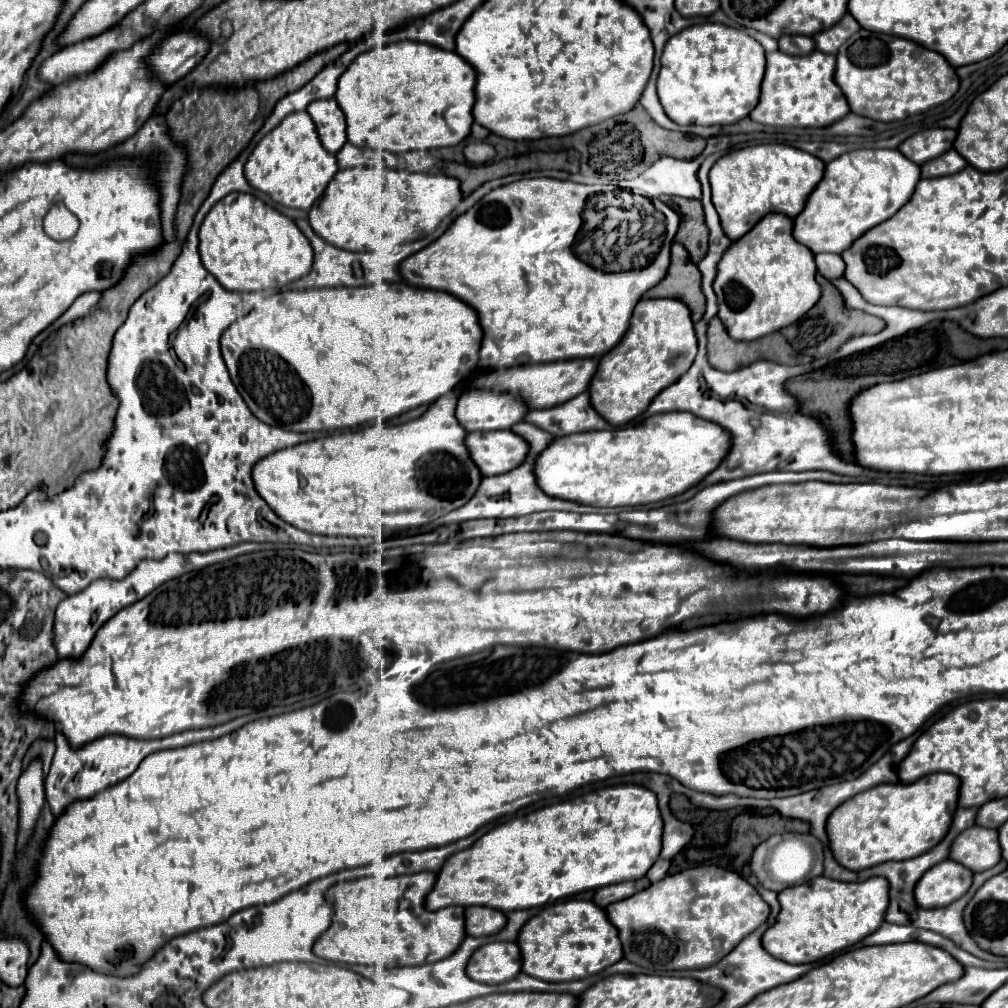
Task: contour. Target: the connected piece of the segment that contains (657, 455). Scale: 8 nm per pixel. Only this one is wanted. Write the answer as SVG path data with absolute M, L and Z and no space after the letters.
M667 412L643 418L641 422L599 432L581 432L577 436L555 438L537 458L537 484L541 484L547 496L557 496L563 500L573 500L579 504L589 504L597 508L615 506L641 506L673 498L687 488L695 486L709 472L713 472L731 448L729 434L717 424L701 420L689 412Z

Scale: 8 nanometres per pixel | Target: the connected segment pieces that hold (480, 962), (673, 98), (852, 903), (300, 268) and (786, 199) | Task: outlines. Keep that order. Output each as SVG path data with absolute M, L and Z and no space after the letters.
M491 942L473 952L467 976L483 984L501 984L521 970L521 952L515 942Z
M695 24L671 36L661 56L657 94L665 114L681 124L735 124L759 102L765 50L743 30L725 24Z
M817 876L809 882L779 892L779 904L781 912L777 922L767 928L761 938L763 948L771 956L785 962L817 962L853 946L881 926L889 904L889 882L881 876L865 882L839 882Z
M227 194L209 210L199 228L199 254L203 266L219 280L223 288L247 292L273 288L275 282L277 286L285 286L305 276L313 264L313 248L295 222L251 194Z
M787 144L747 146L721 156L709 170L709 182L723 232L731 240L739 240L769 212L795 218L805 208L807 196L823 178L823 170L825 164L817 156Z

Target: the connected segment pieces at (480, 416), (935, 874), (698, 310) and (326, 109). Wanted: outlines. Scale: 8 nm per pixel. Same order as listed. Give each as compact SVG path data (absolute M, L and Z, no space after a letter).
M469 390L457 400L455 416L467 432L507 430L521 422L527 406L519 396L493 390Z
M943 860L921 876L913 894L917 896L917 904L921 904L921 908L945 906L969 890L971 878L973 872L969 872L965 866L953 860Z
M673 242L671 246L671 266L665 278L649 292L645 292L645 298L677 298L687 304L695 322L701 320L705 310L705 296L701 292L701 272L689 260L687 250L679 242Z
M333 98L329 100L315 100L307 106L307 112L315 124L315 130L319 134L321 144L327 148L327 152L335 154L341 150L341 146L347 142L345 134L345 114L337 106Z

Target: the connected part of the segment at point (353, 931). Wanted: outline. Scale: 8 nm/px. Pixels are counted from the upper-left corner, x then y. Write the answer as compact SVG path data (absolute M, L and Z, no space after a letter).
M417 872L393 878L367 876L333 884L327 890L327 902L333 906L335 920L317 938L313 952L331 962L371 964L377 968L417 966L451 956L465 938L465 910L441 908L427 912L423 900L435 880L437 876L433 872Z

